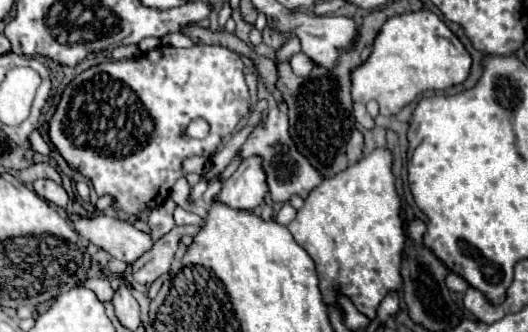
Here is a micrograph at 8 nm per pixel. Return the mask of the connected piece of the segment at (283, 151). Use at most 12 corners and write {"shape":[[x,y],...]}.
{"shape":[[276,106],[238,156],[262,158],[270,198],[306,198],[322,182]]}

